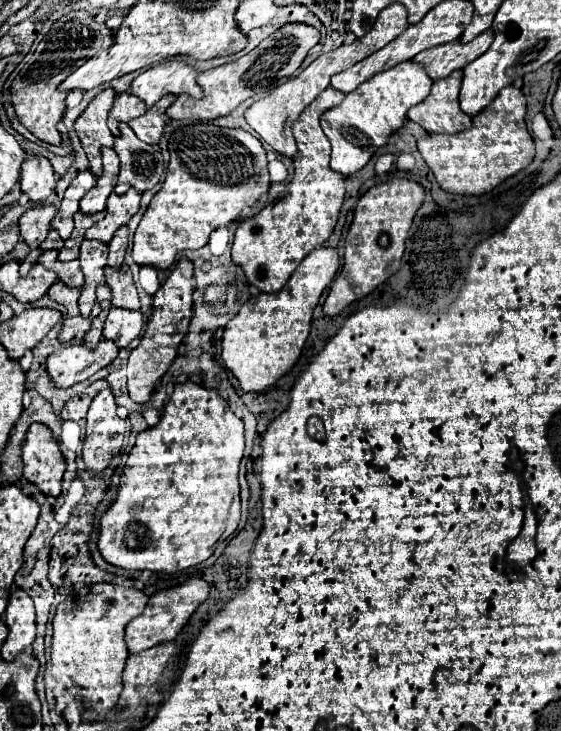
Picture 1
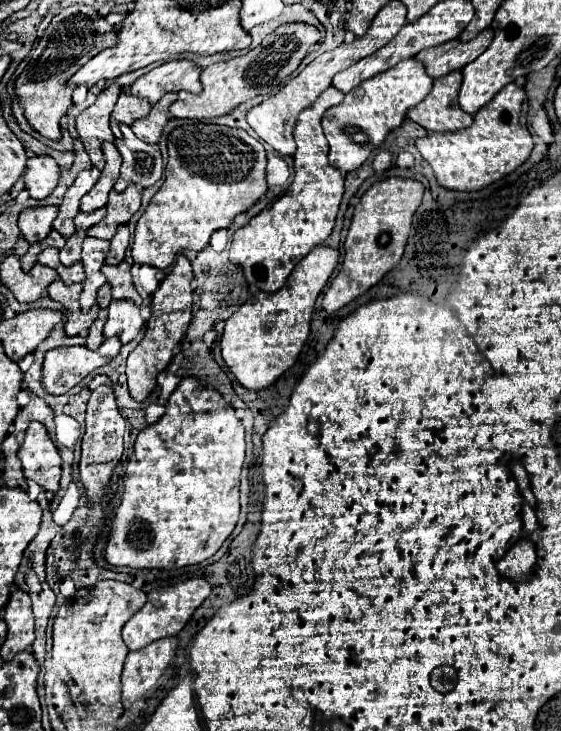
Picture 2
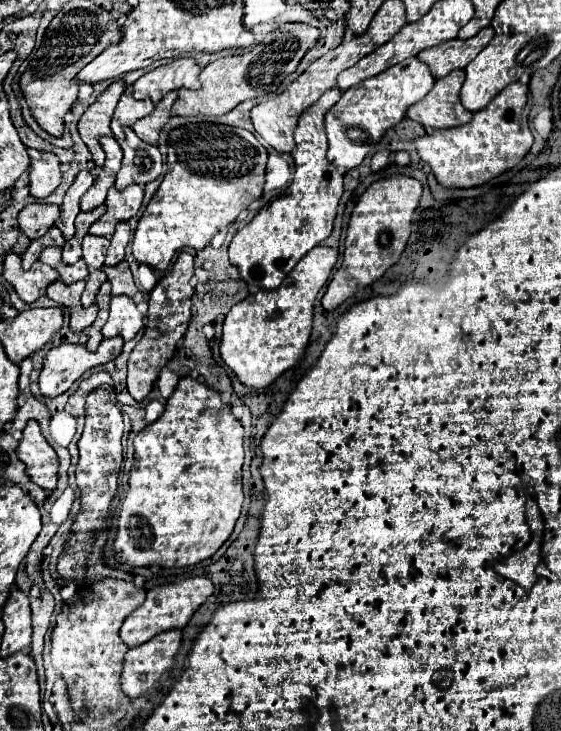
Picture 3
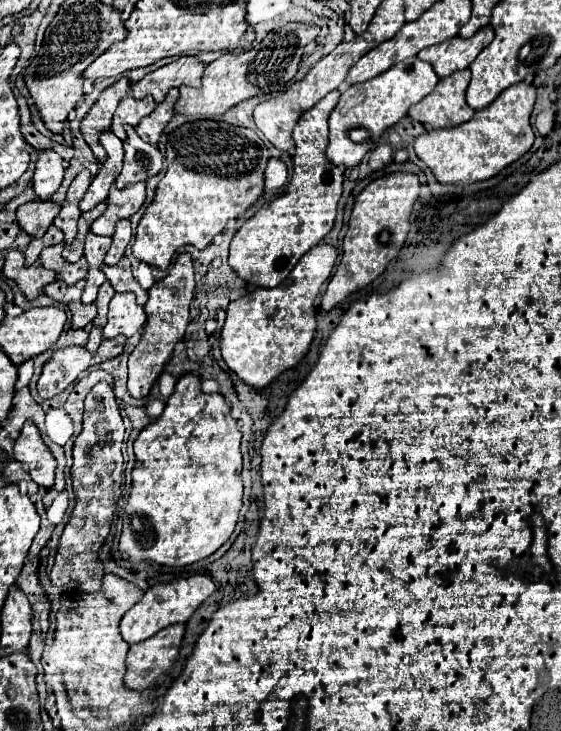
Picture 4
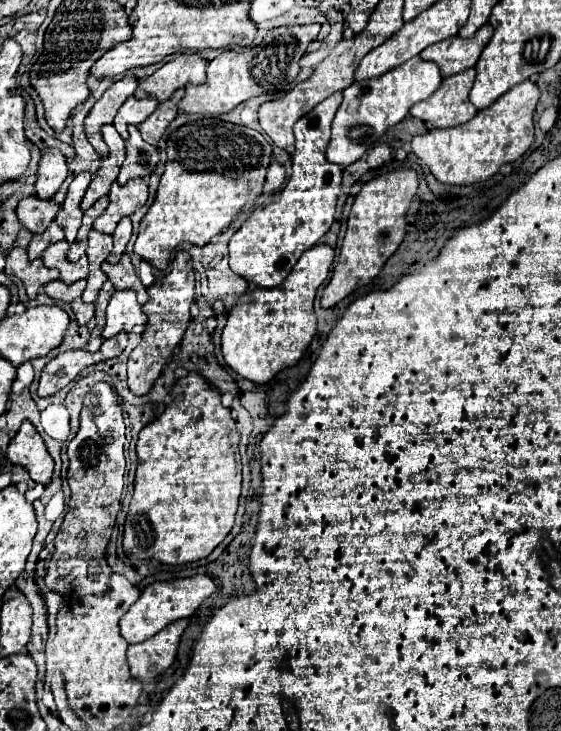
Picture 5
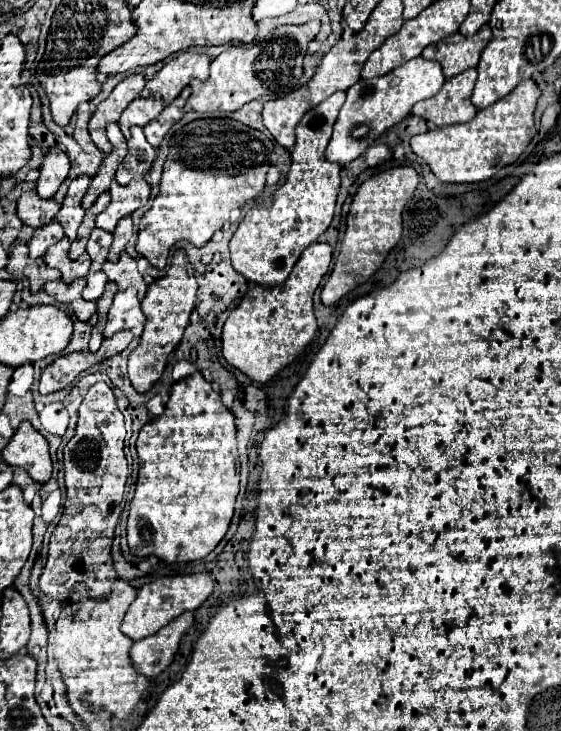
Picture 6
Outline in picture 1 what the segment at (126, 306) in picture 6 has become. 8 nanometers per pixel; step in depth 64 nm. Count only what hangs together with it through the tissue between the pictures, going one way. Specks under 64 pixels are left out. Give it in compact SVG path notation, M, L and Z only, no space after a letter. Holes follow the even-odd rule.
M110 308L102 334L104 334L104 338L114 340L118 348L128 348L128 344L140 334L142 324L144 324L142 312Z

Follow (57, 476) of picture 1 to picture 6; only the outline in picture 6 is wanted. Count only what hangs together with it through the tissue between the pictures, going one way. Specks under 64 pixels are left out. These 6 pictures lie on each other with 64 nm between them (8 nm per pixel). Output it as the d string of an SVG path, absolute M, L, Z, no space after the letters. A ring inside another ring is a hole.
M22 422L8 446L2 452L4 460L12 466L24 468L34 482L48 482L52 474L52 460L46 438L34 430L30 422Z

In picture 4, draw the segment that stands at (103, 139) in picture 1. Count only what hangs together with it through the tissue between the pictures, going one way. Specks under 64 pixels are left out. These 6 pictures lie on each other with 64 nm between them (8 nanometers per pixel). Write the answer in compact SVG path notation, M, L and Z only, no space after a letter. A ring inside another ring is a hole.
M120 78L118 82L114 82L110 88L106 88L98 96L96 104L86 112L86 116L84 116L82 124L80 124L80 132L82 132L82 136L86 140L86 144L92 148L98 162L106 160L106 152L104 152L102 144L98 142L98 136L100 136L100 132L110 128L112 114L114 114L114 110L118 106L120 98L126 96L128 88L130 88L128 78Z

